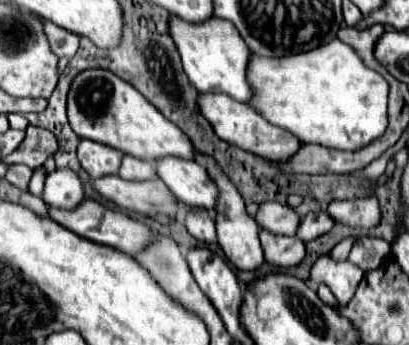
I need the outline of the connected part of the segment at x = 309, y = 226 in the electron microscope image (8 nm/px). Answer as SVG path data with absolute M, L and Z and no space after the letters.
M309 212L307 216L301 218L297 236L299 236L303 242L309 242L309 240L315 240L315 238L323 236L323 234L329 232L331 228L333 228L333 220L331 220L325 212Z

